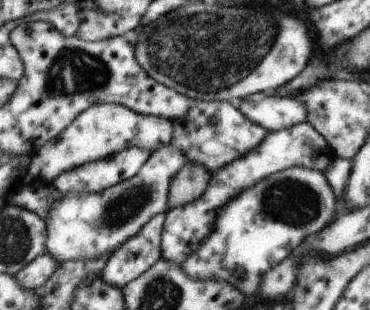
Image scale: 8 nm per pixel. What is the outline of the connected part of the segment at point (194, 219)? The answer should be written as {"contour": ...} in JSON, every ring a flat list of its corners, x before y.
{"contour":[[308,122,295,125,290,129,270,132,256,149,240,159,235,159,216,172,212,172,210,183,200,199,181,208,166,211,161,235,161,258,181,267,195,250,206,241,206,237,215,231,214,221,219,210,236,198,240,191,250,189,272,174,277,174,288,168,308,167,324,172,333,162,332,157,334,157,334,153,329,143]]}

